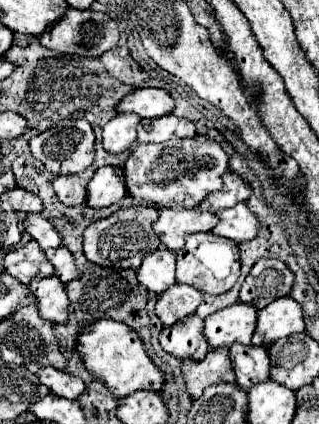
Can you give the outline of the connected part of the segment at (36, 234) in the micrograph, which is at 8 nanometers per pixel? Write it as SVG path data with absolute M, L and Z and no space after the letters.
M28 215L24 219L24 229L32 235L32 239L38 241L42 251L46 251L48 247L62 247L62 237L54 231L54 227L50 227L50 221L46 223L46 219L42 219L40 215Z

